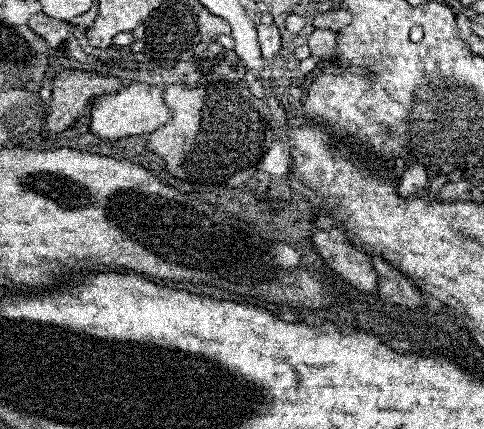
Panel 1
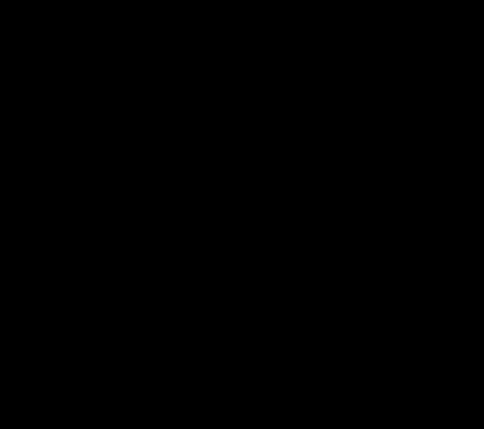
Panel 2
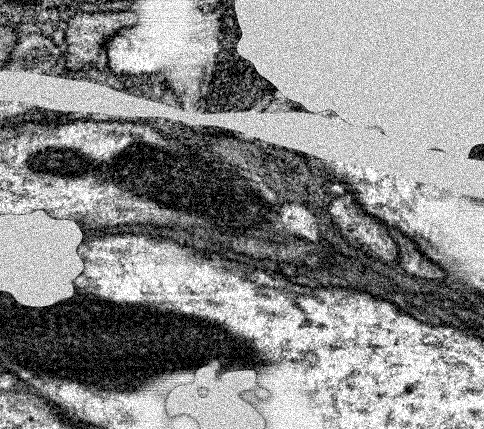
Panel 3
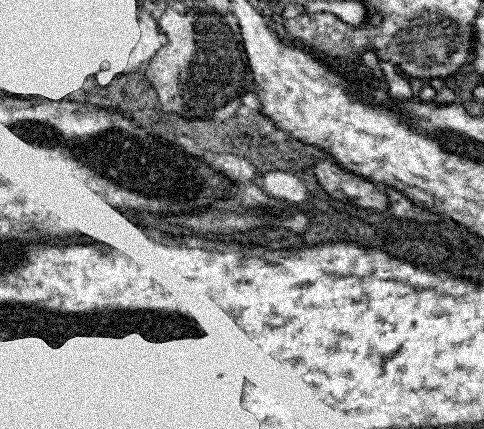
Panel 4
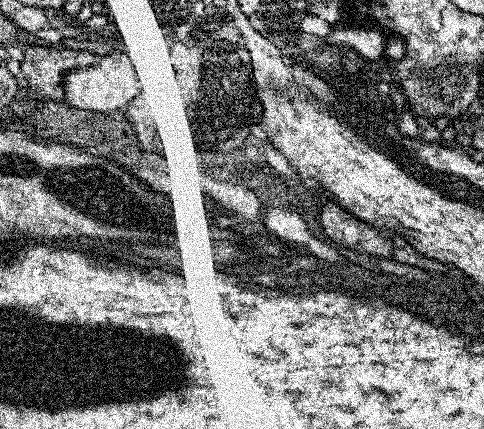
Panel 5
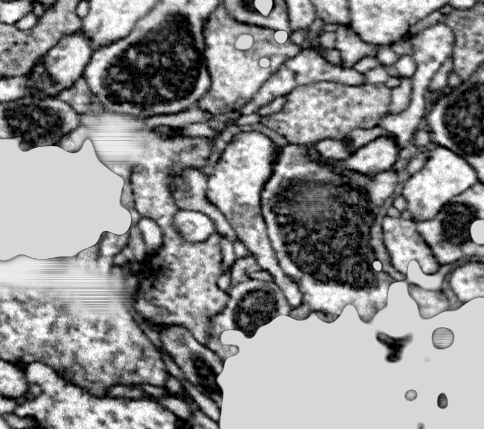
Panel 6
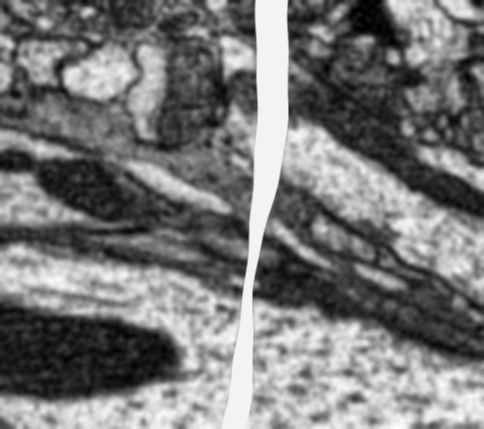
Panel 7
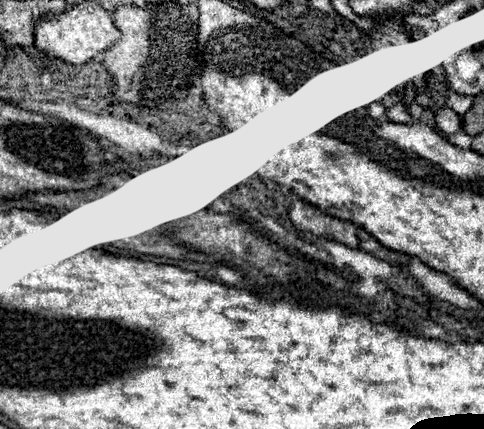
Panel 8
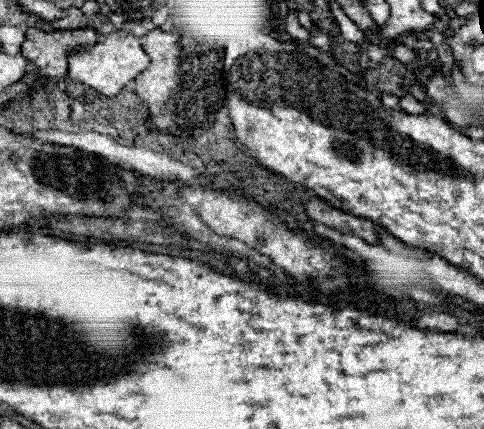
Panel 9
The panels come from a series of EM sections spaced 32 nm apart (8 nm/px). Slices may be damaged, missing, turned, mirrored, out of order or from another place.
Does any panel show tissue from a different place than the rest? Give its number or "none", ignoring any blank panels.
6

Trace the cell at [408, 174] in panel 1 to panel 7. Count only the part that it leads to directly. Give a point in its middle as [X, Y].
[408, 129]

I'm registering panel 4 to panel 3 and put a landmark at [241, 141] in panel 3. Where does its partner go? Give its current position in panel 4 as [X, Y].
[217, 123]

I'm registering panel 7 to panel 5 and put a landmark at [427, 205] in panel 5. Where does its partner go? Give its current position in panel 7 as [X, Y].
[418, 209]

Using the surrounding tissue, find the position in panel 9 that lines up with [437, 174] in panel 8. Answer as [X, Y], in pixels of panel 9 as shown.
[452, 166]

